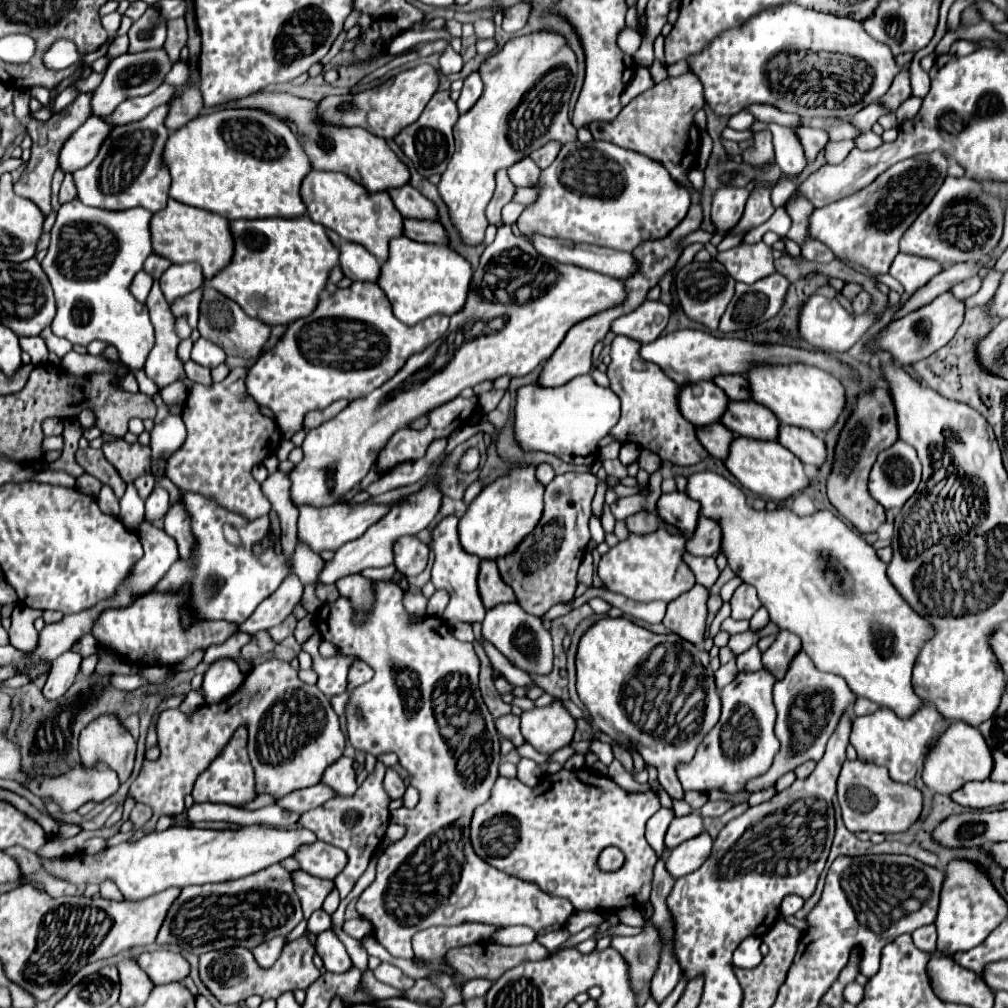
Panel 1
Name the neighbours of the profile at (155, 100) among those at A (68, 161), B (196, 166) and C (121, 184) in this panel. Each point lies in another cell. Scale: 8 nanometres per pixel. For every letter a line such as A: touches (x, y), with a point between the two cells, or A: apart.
A: touches (105, 122)
B: apart
C: touches (142, 118)

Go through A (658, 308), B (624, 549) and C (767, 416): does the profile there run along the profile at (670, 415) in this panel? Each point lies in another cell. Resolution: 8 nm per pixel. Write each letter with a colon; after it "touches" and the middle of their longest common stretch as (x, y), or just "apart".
A: touches (629, 337)
B: apart
C: apart

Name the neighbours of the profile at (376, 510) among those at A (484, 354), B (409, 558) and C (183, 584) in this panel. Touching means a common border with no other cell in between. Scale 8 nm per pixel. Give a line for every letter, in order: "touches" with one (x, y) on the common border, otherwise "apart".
A: touches (317, 505)
B: apart
C: touches (308, 545)

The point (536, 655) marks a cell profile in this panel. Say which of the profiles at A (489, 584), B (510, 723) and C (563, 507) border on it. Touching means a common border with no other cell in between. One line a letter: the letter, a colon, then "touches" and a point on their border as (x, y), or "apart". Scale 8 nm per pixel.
A: touches (502, 604)
B: apart
C: touches (527, 611)

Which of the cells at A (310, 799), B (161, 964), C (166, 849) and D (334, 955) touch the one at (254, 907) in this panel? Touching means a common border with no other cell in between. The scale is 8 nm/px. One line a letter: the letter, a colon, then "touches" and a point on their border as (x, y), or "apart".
A: apart
B: touches (164, 946)
C: touches (231, 880)
D: apart

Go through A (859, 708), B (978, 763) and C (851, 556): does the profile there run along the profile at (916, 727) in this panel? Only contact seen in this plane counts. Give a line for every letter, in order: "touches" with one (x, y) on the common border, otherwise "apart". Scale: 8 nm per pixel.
A: touches (866, 714)
B: touches (923, 759)
C: touches (899, 715)

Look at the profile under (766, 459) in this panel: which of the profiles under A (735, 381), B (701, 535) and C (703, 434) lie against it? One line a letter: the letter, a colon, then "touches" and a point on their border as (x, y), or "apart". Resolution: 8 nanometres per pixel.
A: apart
B: apart
C: touches (728, 448)

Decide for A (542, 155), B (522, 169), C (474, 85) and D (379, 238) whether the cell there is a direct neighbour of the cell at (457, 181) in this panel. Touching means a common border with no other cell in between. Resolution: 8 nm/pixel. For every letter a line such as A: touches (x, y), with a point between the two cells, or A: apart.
A: touches (545, 145)
B: touches (517, 161)
C: touches (479, 97)
D: apart

